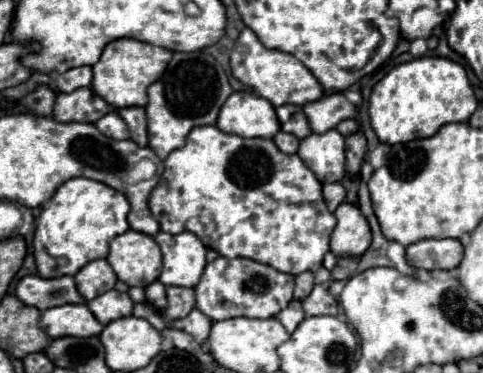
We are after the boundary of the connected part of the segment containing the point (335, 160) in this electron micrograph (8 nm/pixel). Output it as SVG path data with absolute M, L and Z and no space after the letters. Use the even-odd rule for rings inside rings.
M338 130L306 136L300 140L298 156L322 184L340 182L344 178L344 138Z

